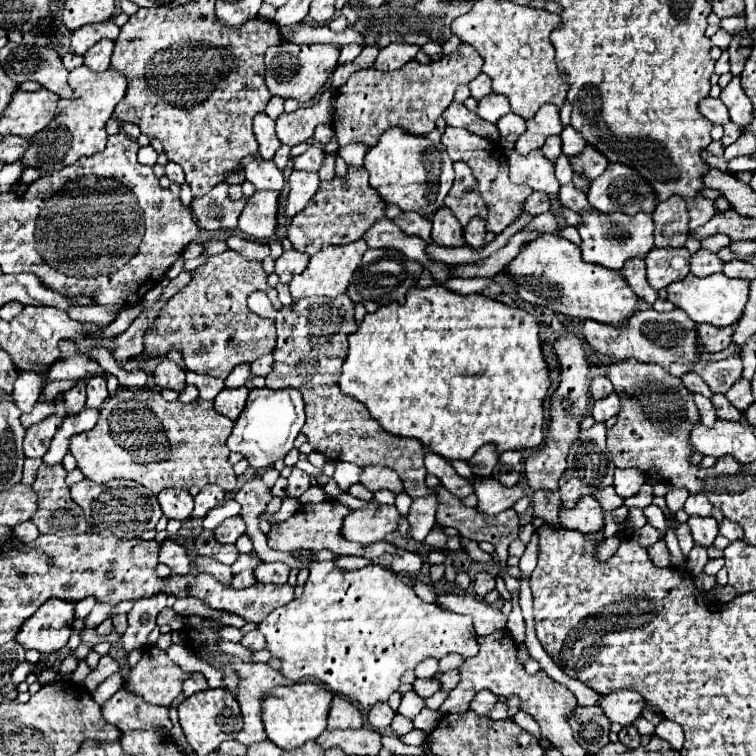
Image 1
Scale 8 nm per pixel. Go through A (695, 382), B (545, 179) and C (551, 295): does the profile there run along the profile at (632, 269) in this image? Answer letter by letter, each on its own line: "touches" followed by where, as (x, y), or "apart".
A: apart
B: apart
C: touches (627, 283)

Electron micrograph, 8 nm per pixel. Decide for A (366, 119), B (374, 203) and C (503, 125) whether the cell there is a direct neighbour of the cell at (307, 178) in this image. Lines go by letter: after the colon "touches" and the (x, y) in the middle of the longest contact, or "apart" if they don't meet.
A: apart
B: touches (308, 200)
C: apart

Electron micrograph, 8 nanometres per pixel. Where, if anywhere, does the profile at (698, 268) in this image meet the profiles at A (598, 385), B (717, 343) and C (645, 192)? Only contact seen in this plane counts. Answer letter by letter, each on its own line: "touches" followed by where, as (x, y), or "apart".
A: apart
B: apart
C: apart

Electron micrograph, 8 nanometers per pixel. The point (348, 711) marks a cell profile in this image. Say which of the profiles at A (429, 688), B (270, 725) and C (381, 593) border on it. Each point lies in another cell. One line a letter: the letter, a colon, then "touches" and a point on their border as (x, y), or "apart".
A: apart
B: touches (329, 711)
C: touches (350, 701)

